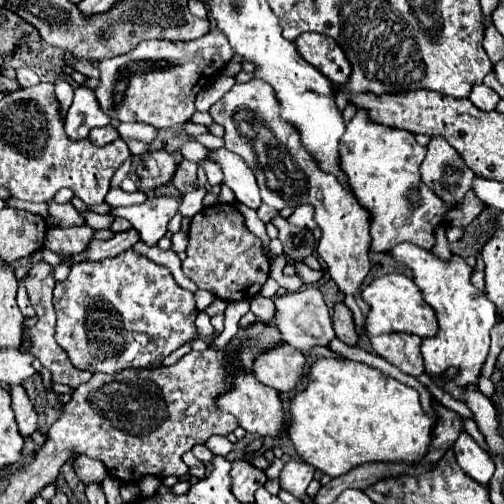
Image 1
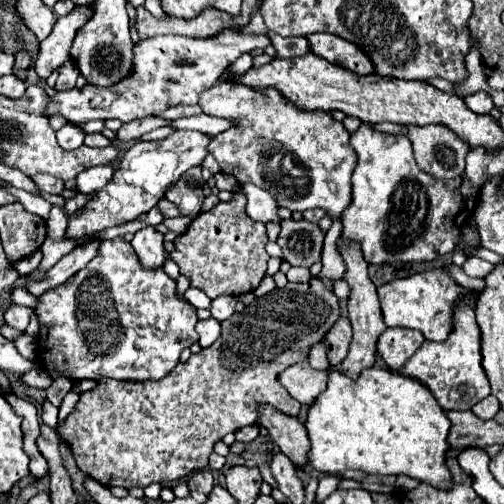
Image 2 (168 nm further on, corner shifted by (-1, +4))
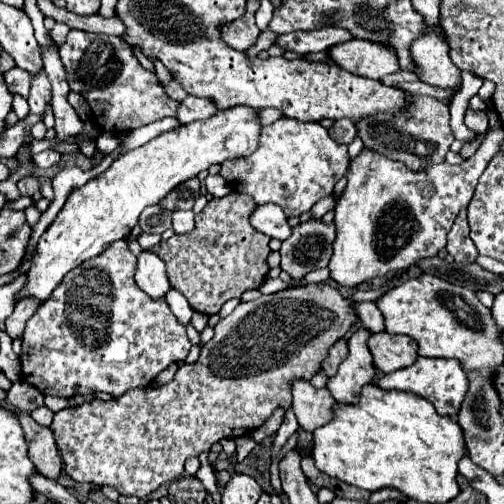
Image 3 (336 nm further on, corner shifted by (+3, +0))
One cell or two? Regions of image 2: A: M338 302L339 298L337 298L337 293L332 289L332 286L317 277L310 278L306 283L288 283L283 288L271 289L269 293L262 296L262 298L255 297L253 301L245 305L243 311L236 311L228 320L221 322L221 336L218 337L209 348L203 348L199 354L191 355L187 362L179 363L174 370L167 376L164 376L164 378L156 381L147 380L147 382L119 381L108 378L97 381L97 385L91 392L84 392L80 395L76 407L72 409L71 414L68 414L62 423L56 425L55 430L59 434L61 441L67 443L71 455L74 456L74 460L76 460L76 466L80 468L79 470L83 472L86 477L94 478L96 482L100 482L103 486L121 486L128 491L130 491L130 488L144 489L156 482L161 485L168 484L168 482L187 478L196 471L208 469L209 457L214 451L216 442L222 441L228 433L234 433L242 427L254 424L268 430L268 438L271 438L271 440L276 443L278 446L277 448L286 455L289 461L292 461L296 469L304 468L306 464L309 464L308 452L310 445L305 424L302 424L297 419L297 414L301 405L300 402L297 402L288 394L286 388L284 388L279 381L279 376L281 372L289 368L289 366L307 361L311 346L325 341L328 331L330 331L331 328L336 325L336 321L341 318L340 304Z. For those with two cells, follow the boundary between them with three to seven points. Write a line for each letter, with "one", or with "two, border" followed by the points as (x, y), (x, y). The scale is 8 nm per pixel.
A: two, border (296, 417), (282, 413), (269, 405), (264, 405), (259, 410), (257, 423)

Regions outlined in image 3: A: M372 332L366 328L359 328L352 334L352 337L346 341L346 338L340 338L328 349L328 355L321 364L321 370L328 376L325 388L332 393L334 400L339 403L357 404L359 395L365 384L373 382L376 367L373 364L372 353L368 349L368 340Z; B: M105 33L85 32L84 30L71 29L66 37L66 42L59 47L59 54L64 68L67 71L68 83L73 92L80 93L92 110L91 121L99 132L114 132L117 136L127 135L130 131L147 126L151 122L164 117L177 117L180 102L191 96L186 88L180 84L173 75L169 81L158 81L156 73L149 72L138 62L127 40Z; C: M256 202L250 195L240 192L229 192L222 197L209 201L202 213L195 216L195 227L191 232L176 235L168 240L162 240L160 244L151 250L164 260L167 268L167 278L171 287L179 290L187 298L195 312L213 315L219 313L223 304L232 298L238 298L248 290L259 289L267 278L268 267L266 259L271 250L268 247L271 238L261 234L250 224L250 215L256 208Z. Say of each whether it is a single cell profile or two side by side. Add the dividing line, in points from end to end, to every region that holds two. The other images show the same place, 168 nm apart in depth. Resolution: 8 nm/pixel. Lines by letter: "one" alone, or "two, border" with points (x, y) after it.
A: two, border (347, 341), (347, 354), (345, 358), (337, 366), (335, 373), (328, 377)
B: two, border (163, 82), (164, 93), (178, 103)
C: one

